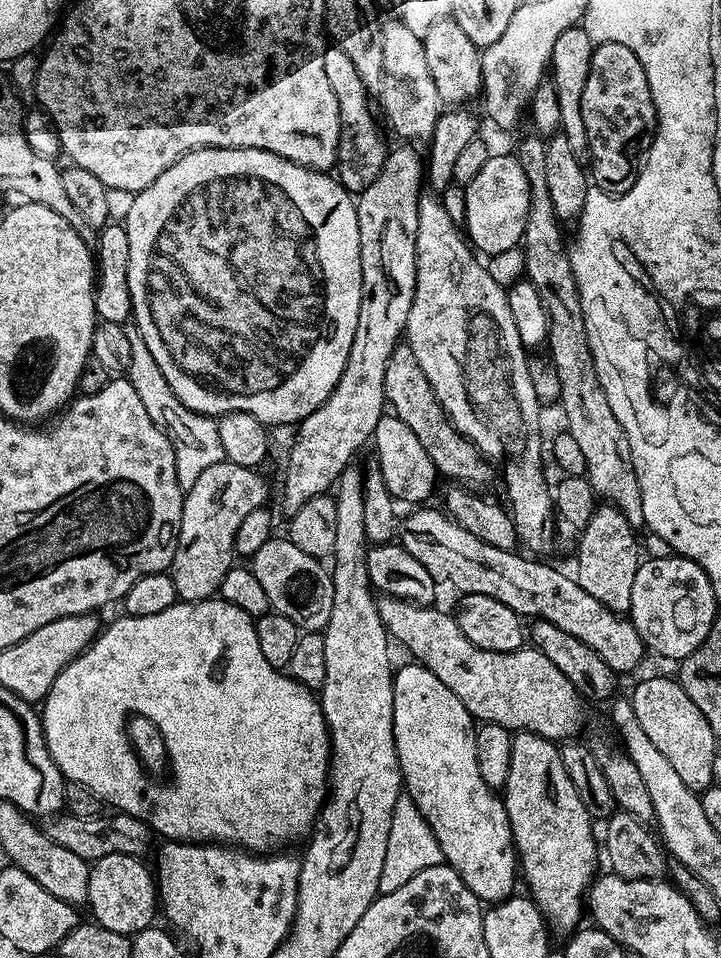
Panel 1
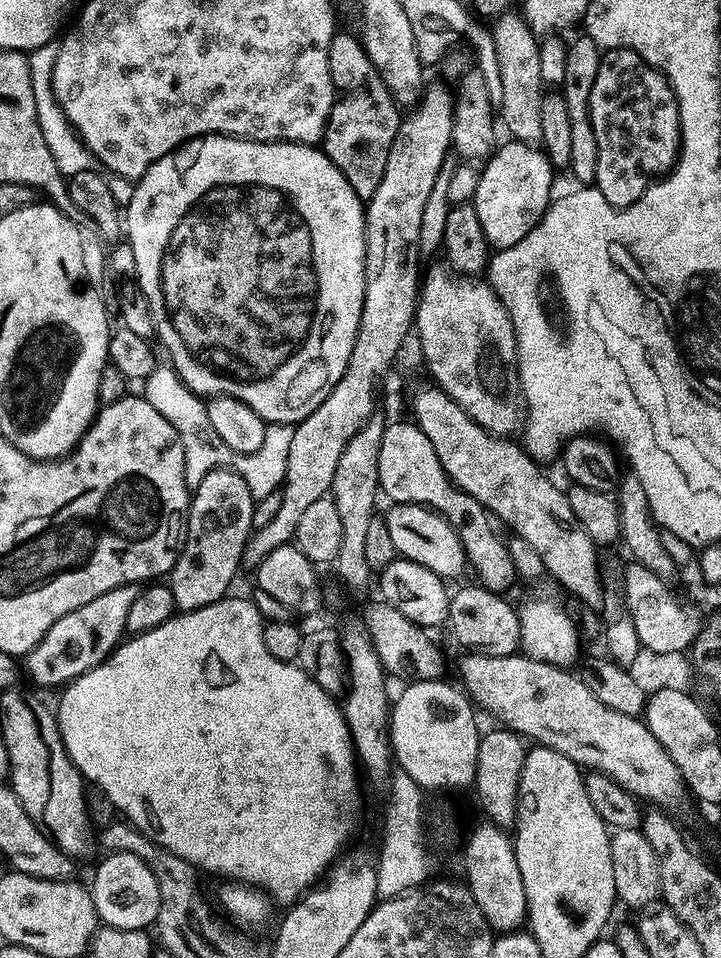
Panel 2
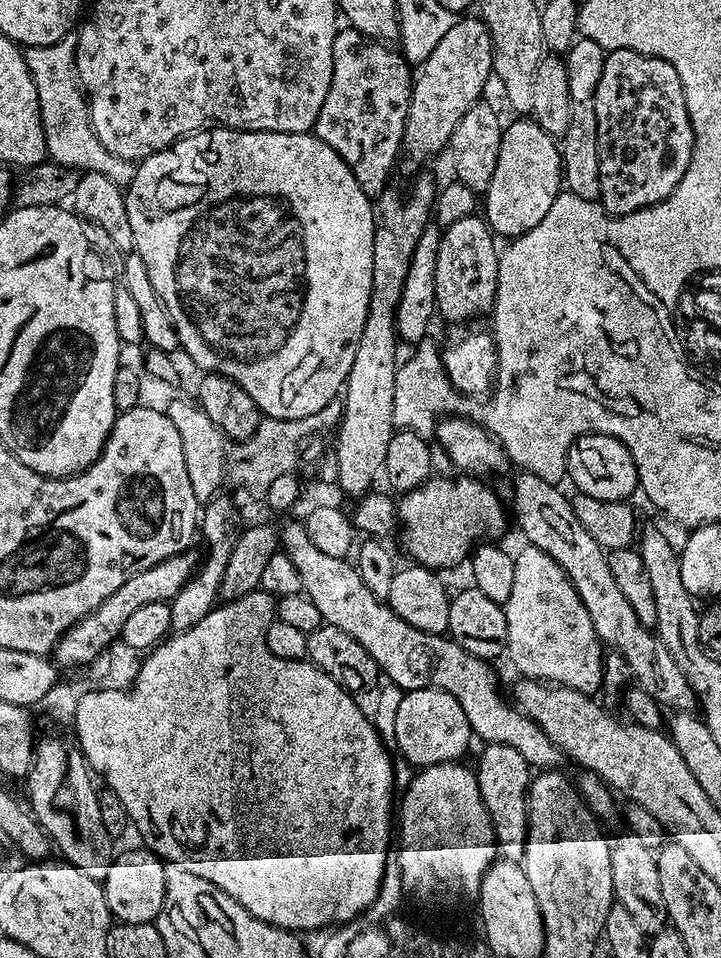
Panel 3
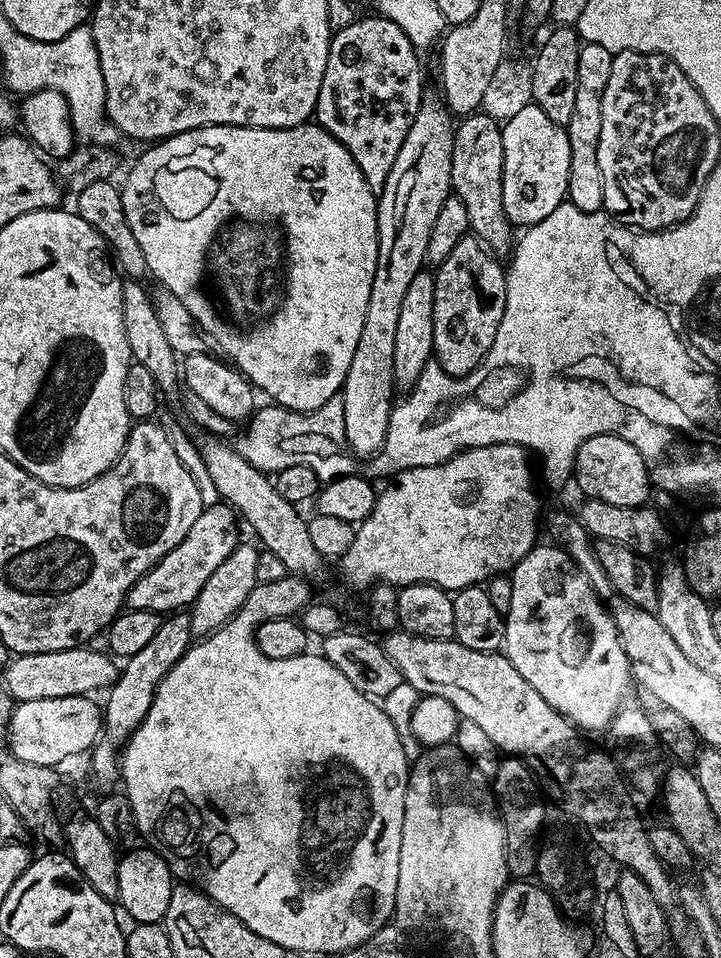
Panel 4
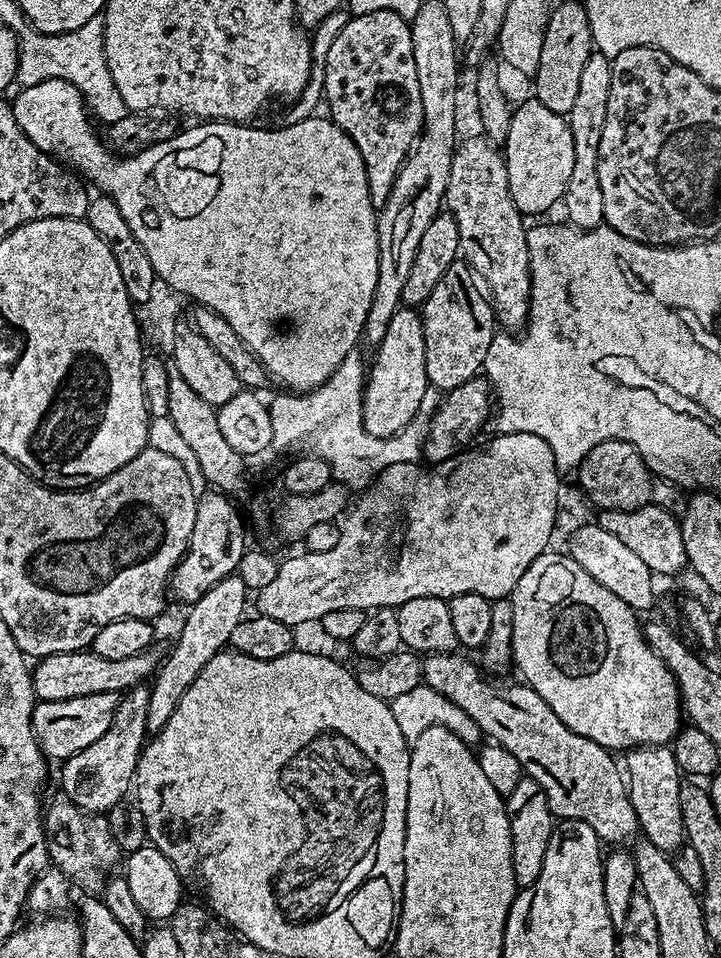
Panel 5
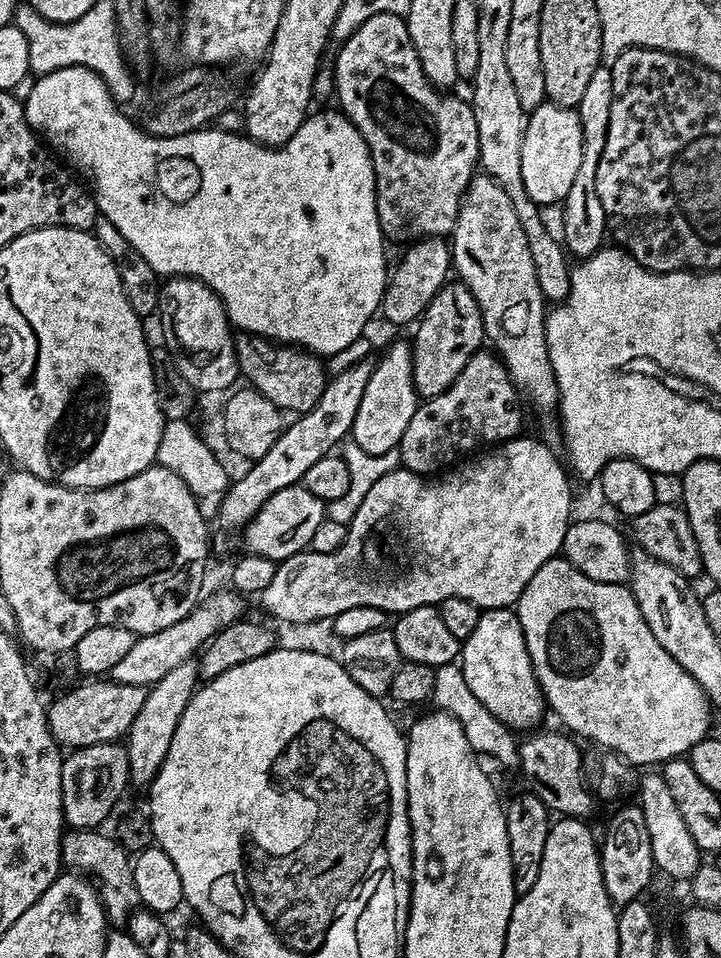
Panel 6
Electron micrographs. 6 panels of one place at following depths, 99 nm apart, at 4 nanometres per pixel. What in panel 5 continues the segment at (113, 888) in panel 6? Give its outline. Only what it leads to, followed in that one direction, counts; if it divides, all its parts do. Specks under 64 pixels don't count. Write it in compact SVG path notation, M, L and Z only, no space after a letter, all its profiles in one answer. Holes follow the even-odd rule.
M66 798L47 801L42 812L46 850L51 867L57 868L73 885L89 888L89 893L96 894L103 889L116 863L121 863L122 853L114 834L110 834L107 815L99 812L87 812L76 808L74 802Z

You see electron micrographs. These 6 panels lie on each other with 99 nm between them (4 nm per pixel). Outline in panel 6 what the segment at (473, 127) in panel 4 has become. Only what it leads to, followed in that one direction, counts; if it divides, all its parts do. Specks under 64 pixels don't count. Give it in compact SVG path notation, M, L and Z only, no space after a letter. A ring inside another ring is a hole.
M477 174L472 177L468 193L464 196L464 204L460 207L456 225L450 234L450 247L452 268L460 271L459 279L477 300L487 343L493 344L491 347L495 355L503 360L517 393L523 394L526 400L528 395L528 400L538 415L548 416L551 412L553 415L560 406L560 391L558 382L554 378L554 370L550 366L550 354L546 346L544 292L538 286L538 274L534 274L534 258L530 258L526 230L522 230L522 222L518 222L518 214L514 214L514 206L506 190L498 186L494 177L487 174Z

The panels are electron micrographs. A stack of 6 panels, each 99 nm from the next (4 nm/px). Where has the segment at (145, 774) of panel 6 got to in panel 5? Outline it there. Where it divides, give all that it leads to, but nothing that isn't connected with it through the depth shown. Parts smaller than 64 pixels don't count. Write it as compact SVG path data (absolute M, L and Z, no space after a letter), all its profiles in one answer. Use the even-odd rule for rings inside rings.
M230 575L222 578L198 602L194 602L187 609L188 617L184 620L184 625L180 628L180 637L176 640L176 645L172 648L172 653L168 657L163 657L162 663L157 667L154 673L154 679L150 687L150 710L146 714L146 726L149 733L155 734L170 722L170 714L182 702L182 694L202 674L202 666L210 662L218 653L225 651L230 645L230 634L234 634L238 622L242 622L246 615L246 607L250 604L250 593L248 587L242 582L238 575ZM156 680L156 681L155 681Z

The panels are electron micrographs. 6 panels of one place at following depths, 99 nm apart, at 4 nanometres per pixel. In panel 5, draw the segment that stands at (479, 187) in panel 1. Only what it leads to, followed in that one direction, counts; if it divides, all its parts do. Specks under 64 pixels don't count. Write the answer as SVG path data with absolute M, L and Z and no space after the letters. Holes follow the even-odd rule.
M535 98L515 105L508 137L502 142L502 155L510 182L510 198L522 214L544 212L564 199L570 170L574 170L574 138L567 119L542 106Z

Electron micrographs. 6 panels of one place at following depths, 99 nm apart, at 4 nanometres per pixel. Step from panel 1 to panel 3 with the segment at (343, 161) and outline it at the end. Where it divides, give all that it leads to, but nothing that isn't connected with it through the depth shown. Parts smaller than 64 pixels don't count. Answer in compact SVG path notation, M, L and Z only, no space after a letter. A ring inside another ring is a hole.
M341 27L334 38L330 90L314 125L314 135L350 166L358 186L370 198L383 194L396 155L401 155L404 123L412 101L413 69L393 48L367 39L356 28Z

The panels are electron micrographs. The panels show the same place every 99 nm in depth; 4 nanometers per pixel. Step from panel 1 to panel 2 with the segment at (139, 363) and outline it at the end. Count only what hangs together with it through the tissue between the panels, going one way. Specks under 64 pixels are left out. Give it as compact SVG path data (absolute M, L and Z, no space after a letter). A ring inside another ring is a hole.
M156 366L153 372L143 381L142 395L145 400L174 426L180 435L184 447L184 481L190 490L195 490L198 482L211 468L225 467L228 459L233 459L234 453L220 441L218 434L210 426L210 418L206 414L206 404L201 397L192 393L182 381L180 375L171 366Z

